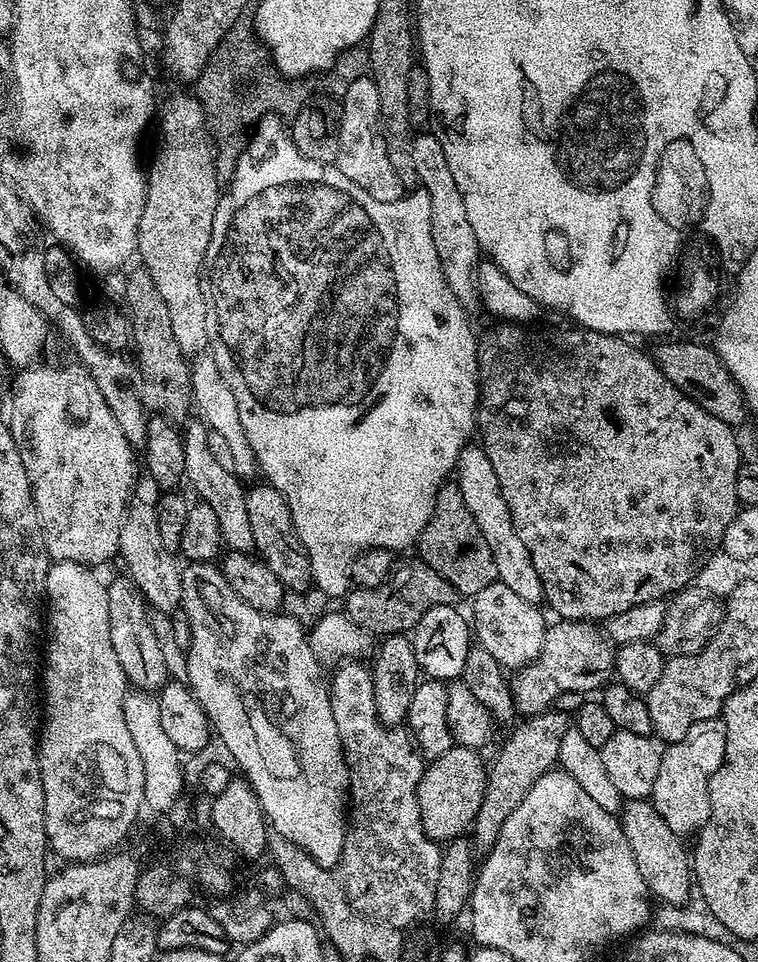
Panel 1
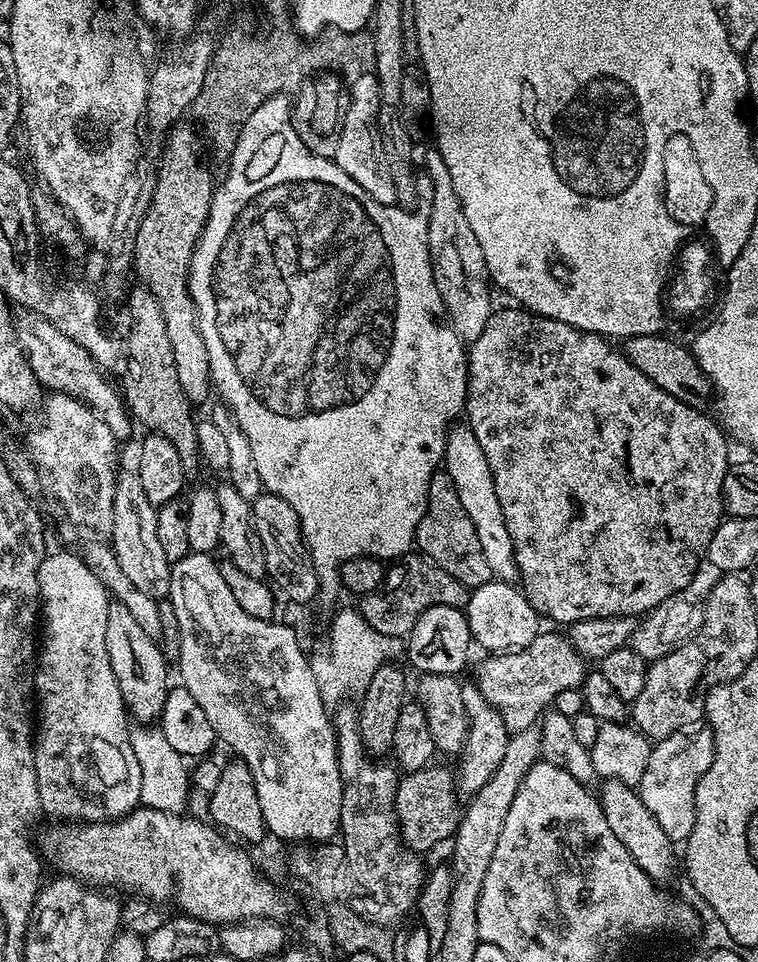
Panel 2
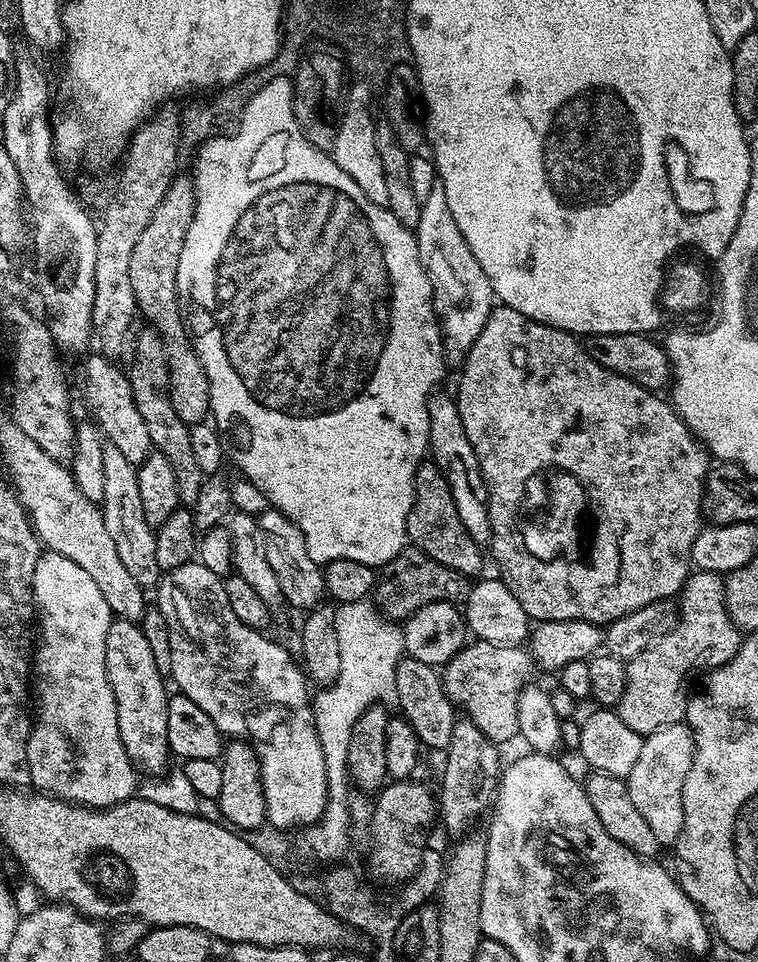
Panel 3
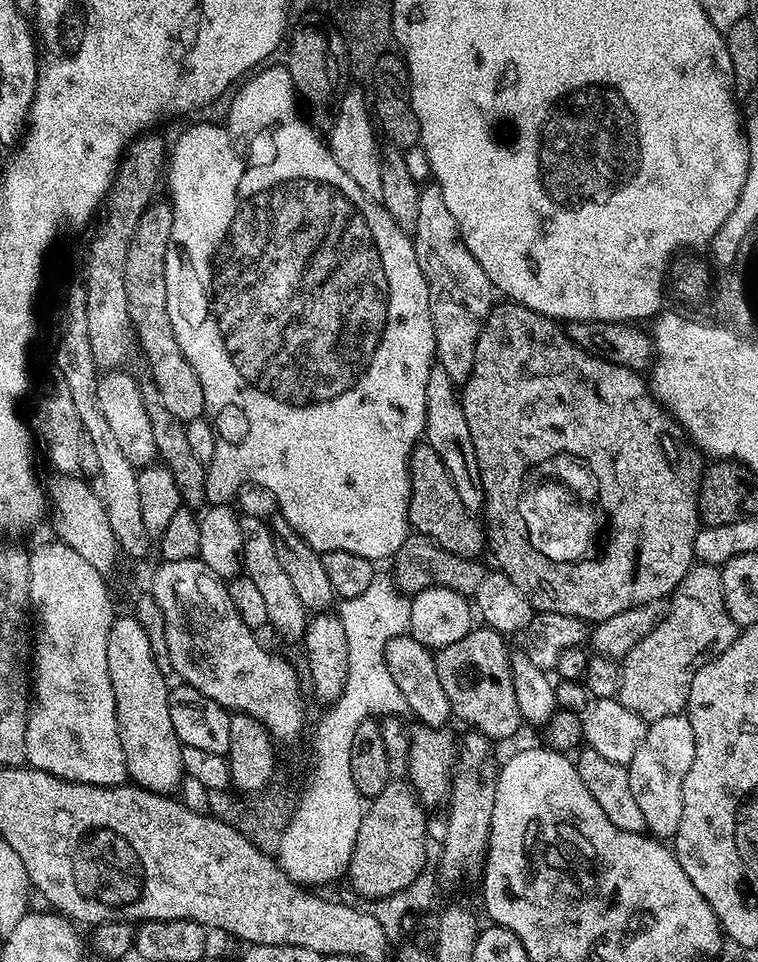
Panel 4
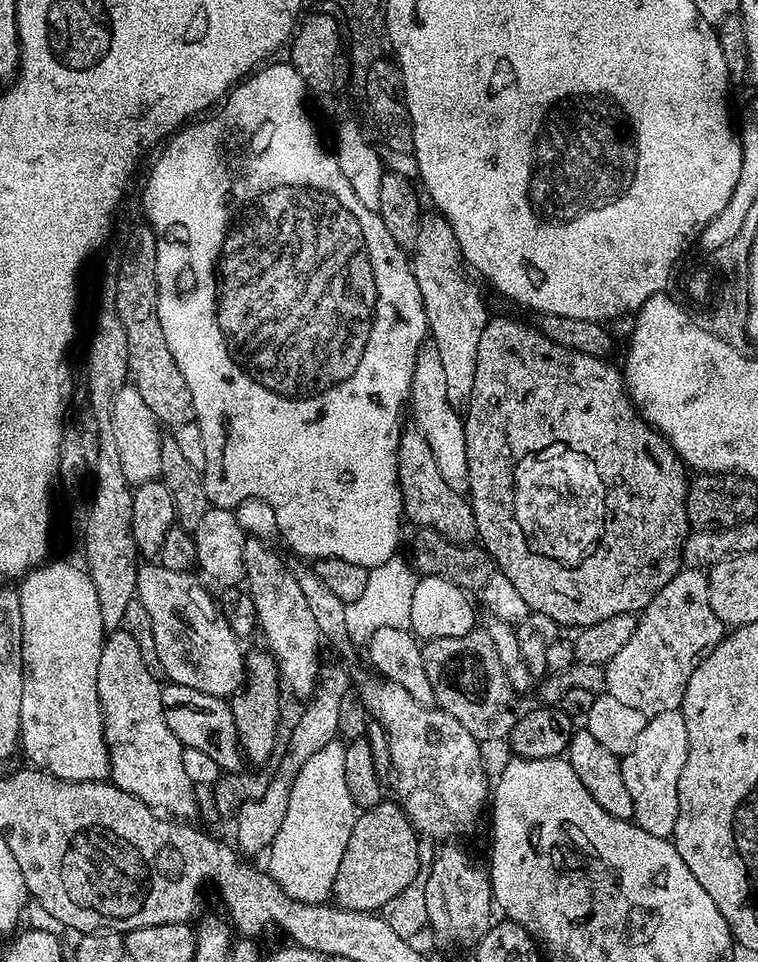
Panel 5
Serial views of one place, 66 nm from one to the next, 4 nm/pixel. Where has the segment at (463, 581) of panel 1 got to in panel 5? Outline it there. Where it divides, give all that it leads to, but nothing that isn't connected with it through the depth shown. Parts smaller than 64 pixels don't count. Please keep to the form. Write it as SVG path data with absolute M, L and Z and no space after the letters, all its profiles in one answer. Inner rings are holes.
M415 426L405 427L400 434L398 478L404 515L409 521L412 519L420 528L436 530L451 541L472 542L477 539L471 503L442 479L438 462L434 462L434 450L430 450L430 442L426 442Z

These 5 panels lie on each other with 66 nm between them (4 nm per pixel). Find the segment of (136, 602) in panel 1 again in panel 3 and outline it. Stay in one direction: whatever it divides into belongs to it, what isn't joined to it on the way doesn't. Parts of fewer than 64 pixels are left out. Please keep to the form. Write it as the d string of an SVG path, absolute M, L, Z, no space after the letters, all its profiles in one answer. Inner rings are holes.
M121 618L113 619L110 630L106 634L106 674L110 678L110 686L114 690L114 698L116 699L116 705L118 706L118 730L122 734L125 753L127 753L131 759L133 756L133 758L144 768L156 768L152 770L160 770L165 767L163 764L167 762L168 756L170 757L170 749L168 746L168 701L170 699L170 691L168 692L167 686L164 685L164 676L160 673L160 664L156 661L156 652L152 649L151 642L144 637L143 630L139 627L141 627L139 623L131 620Z

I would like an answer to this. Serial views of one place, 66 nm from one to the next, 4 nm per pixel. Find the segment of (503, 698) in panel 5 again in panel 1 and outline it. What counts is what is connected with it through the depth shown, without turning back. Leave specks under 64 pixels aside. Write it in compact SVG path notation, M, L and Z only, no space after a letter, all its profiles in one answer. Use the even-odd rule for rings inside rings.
M563 618L549 623L538 658L525 664L511 677L510 687L515 707L524 714L546 712L564 691L592 694L603 689L613 675L617 649L595 623Z

